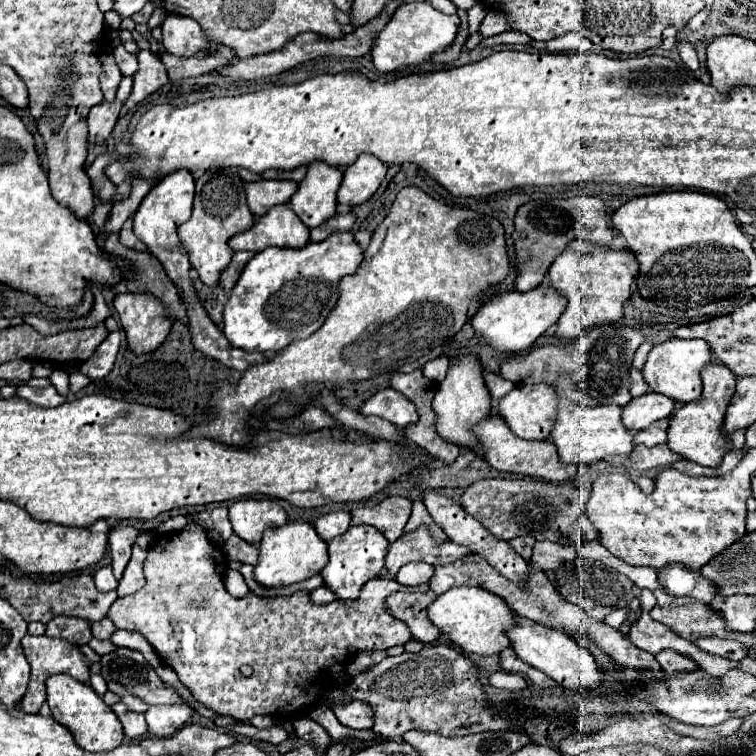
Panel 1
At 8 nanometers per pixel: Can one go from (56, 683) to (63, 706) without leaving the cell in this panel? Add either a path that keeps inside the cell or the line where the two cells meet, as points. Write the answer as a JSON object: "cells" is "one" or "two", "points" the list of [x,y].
{"cells":"one","points":[[66,696]]}

